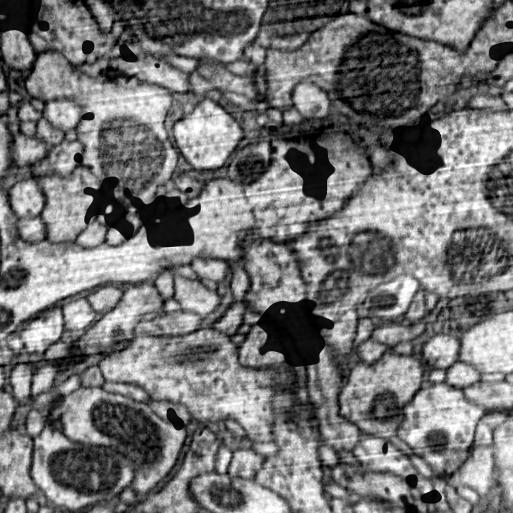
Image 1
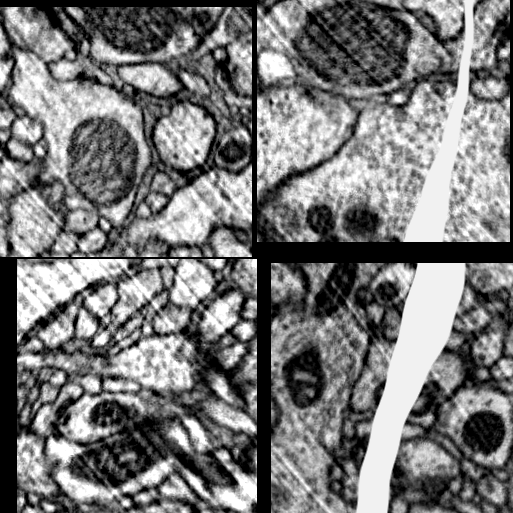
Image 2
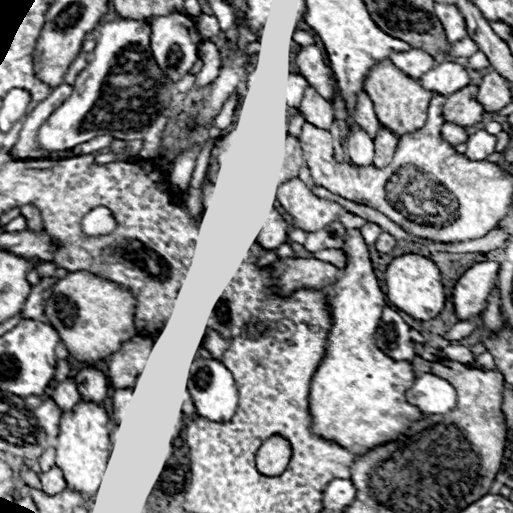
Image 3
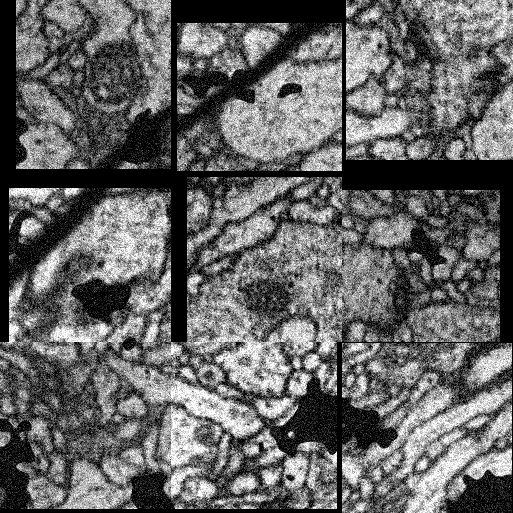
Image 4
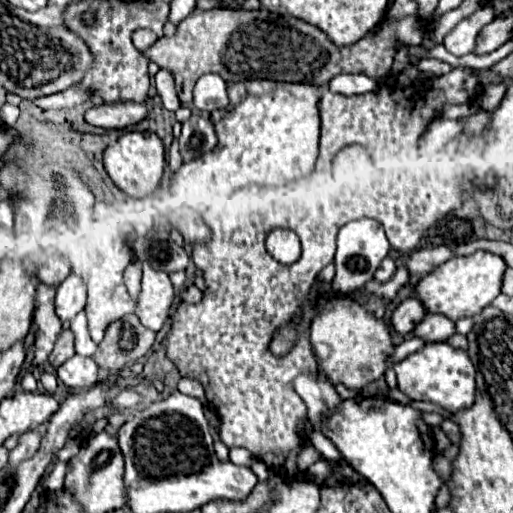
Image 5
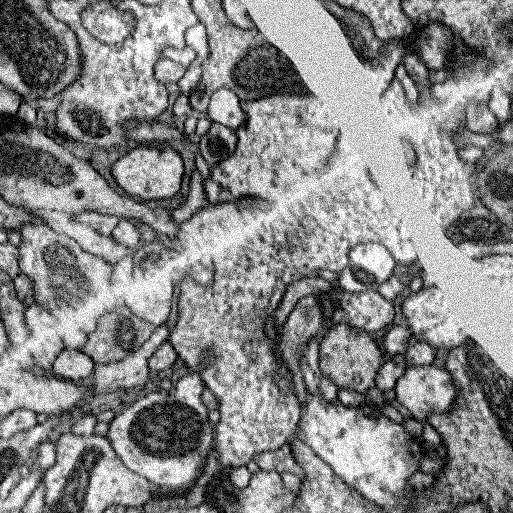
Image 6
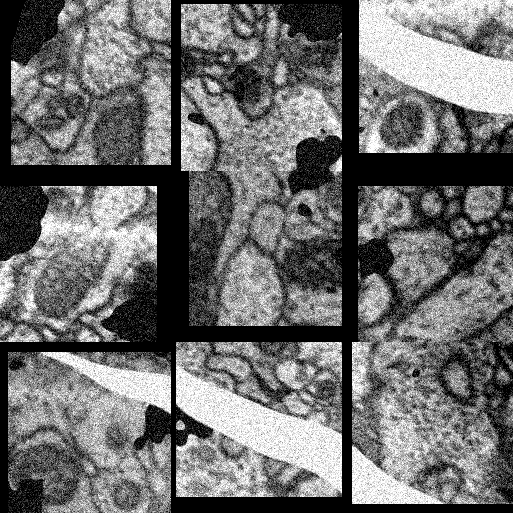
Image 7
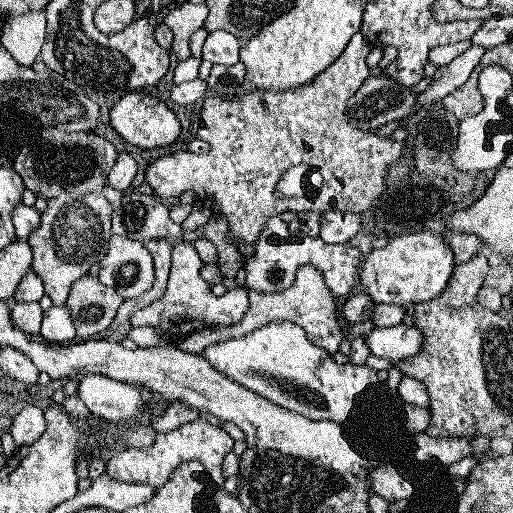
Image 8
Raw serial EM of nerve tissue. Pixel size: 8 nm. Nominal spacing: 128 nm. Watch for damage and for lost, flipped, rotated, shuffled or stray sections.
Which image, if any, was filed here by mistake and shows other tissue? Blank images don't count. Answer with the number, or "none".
4

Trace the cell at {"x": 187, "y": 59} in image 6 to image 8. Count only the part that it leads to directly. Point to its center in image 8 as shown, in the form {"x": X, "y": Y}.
{"x": 183, "y": 20}

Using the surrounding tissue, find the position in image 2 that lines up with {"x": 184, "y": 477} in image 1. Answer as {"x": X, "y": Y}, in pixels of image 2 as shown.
{"x": 200, "y": 474}

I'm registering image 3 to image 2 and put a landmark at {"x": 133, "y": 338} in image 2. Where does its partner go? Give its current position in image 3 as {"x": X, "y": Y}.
{"x": 221, "y": 122}

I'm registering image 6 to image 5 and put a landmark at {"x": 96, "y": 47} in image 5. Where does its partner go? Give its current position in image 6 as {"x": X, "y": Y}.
{"x": 119, "y": 55}

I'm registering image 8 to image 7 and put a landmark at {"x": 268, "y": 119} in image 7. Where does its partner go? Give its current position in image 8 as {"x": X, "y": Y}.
{"x": 366, "y": 128}

